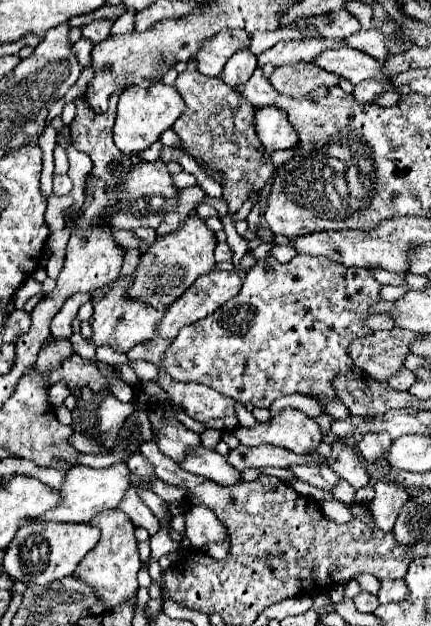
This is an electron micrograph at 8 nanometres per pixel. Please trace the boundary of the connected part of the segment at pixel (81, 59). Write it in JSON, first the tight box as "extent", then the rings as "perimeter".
{"extent":[72,38,92,68],"perimeter":[[[84,38],[79,39],[72,45],[72,51],[76,54],[75,56],[82,68],[91,64],[91,56],[89,56],[89,52],[92,48],[91,41]]]}

